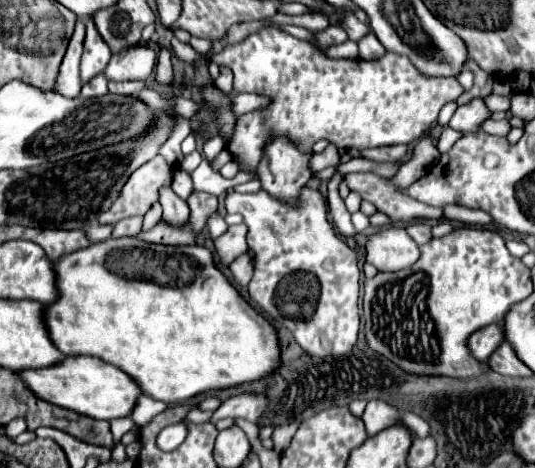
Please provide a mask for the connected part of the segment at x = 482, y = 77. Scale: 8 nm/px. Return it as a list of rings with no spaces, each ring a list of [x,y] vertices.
[[[469,59],[466,62],[466,67],[474,73],[474,86],[468,92],[463,93],[458,99],[457,104],[463,105],[474,98],[485,98],[492,93],[494,78],[487,72],[483,71],[474,60]]]

